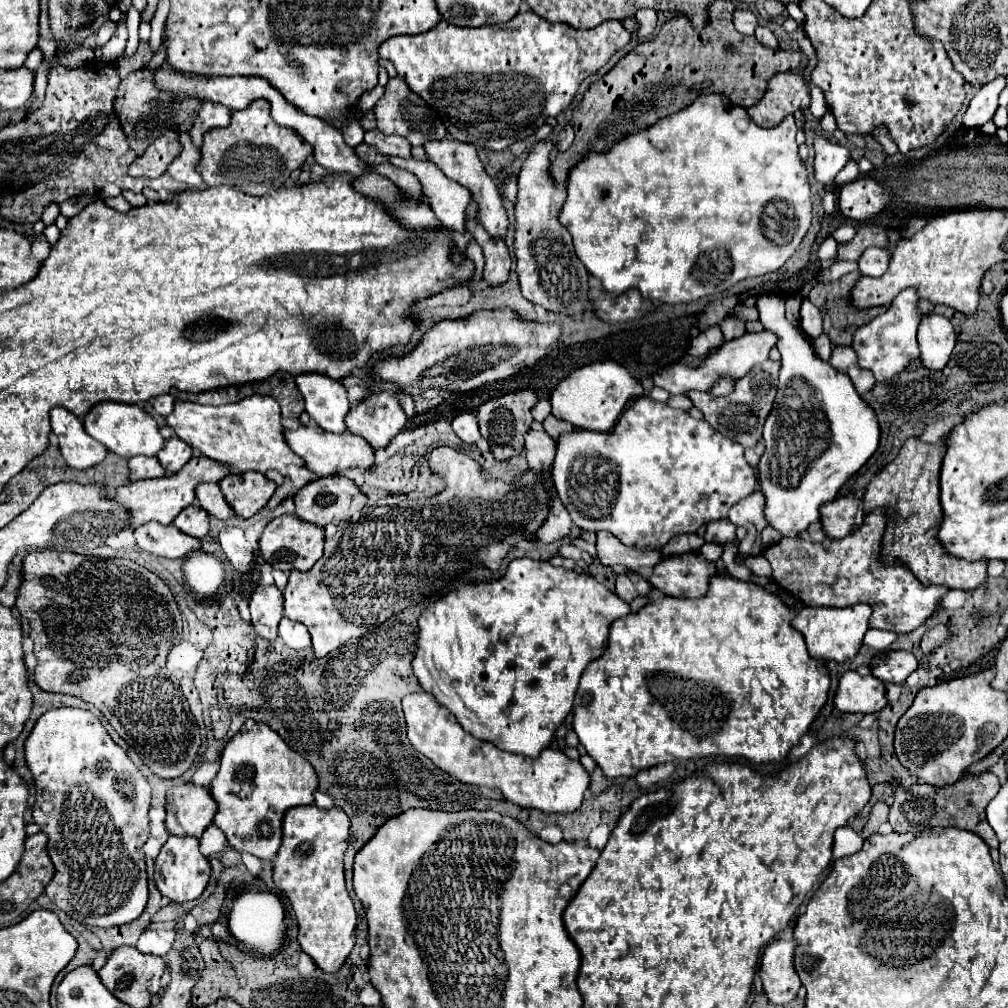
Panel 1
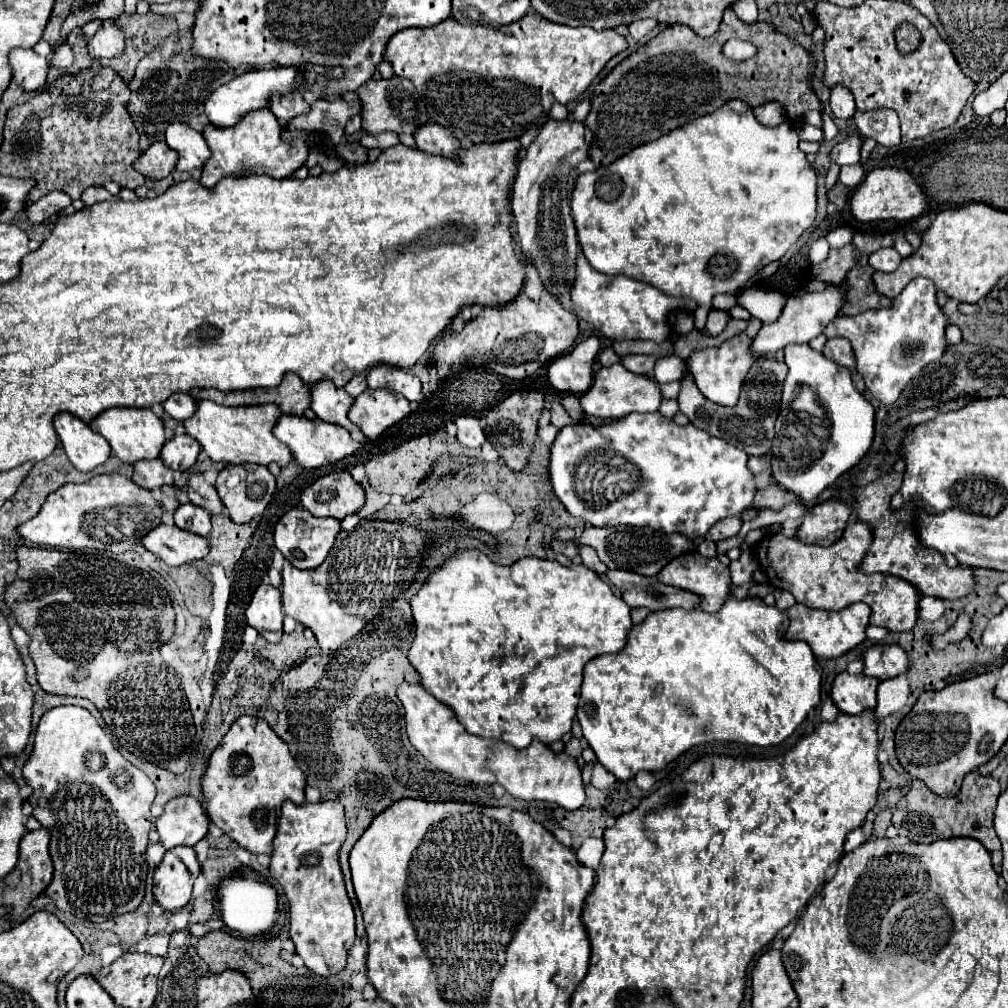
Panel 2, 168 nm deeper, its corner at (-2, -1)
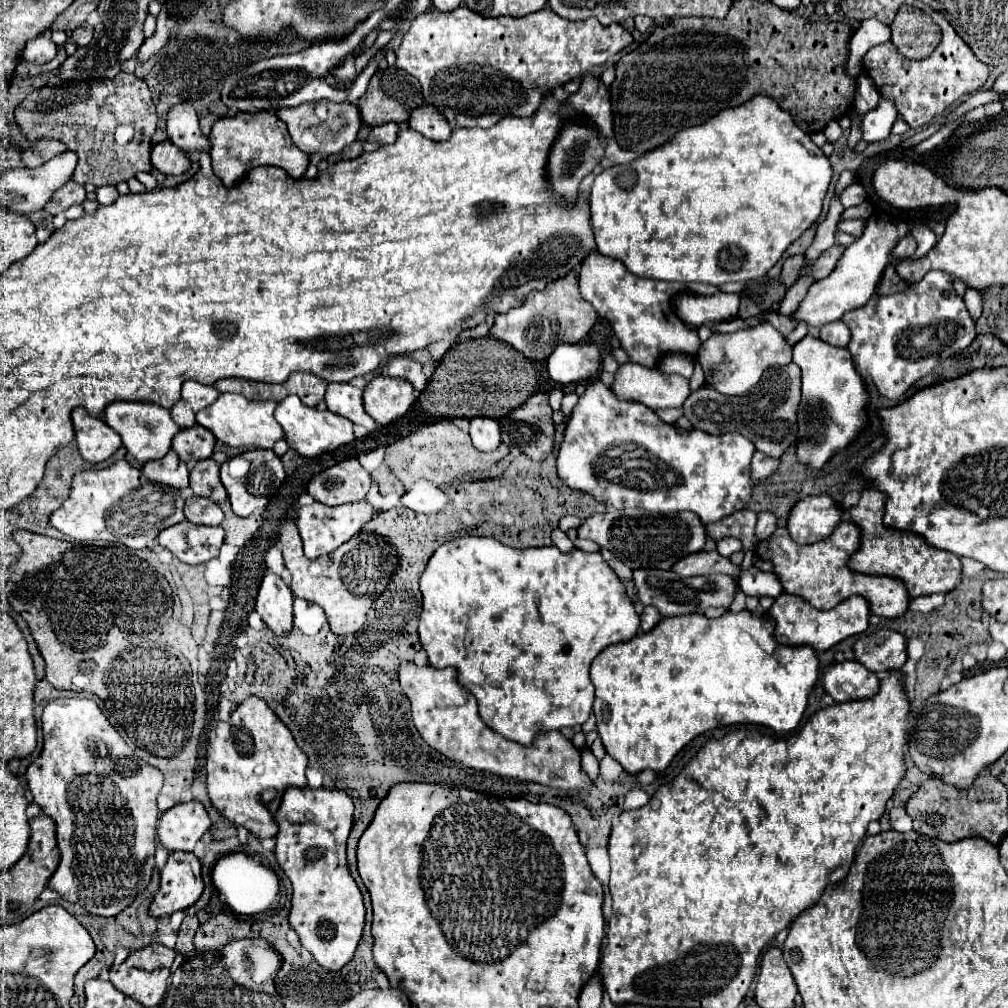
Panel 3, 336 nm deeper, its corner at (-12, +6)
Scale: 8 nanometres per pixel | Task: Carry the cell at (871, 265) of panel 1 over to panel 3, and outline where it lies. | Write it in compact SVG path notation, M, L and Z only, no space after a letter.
M907 236L907 238L903 238L903 240L897 244L897 248L893 250L893 256L895 256L895 258L907 258L907 256L911 256L911 254L915 252L915 248L917 248L915 238L913 238L913 236Z

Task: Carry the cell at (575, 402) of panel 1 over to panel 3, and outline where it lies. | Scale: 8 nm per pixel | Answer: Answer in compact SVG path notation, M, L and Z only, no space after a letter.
M631 362L619 366L611 388L617 398L641 402L651 410L679 408L691 394L687 378L679 374L663 374L657 368L651 370Z

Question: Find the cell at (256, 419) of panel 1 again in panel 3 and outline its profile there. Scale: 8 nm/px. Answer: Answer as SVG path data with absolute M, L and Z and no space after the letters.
M221 394L211 406L197 412L197 424L205 426L215 434L219 442L231 448L273 448L277 440L283 438L283 430L273 418L277 402L255 402L241 394Z

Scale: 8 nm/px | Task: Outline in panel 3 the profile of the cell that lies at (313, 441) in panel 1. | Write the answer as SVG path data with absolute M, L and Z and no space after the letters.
M289 396L285 400L281 400L277 404L277 410L275 410L275 420L281 424L283 432L285 432L285 440L287 444L297 450L301 456L305 458L315 458L323 452L329 452L329 450L335 450L343 444L349 444L355 440L353 436L353 424L339 416L339 414L333 414L329 410L317 410L317 408L309 408L305 406L297 396Z

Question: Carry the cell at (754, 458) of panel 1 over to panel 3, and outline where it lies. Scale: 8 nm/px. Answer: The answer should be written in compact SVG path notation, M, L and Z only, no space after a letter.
M755 452L753 454L753 460L751 460L751 478L755 482L761 482L765 478L769 478L779 466L779 460L773 460L773 458L765 458L765 454L761 452Z

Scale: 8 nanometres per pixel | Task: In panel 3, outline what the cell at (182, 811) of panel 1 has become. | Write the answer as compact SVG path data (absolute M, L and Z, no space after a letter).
M199 802L177 804L163 812L157 826L157 838L169 852L193 852L201 836L211 828L207 810Z

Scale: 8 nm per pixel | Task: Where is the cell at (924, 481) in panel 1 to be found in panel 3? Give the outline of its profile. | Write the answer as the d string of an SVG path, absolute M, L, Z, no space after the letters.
M873 488L863 490L857 506L849 508L849 516L853 524L861 530L861 546L849 558L849 570L861 574L875 576L891 576L905 584L911 598L915 596L931 596L931 594L947 594L961 582L961 562L955 554L929 546L919 534L901 532L895 528L883 526L883 510L885 496Z

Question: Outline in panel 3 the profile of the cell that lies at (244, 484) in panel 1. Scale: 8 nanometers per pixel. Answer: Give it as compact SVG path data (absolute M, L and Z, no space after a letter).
M249 450L249 452L243 452L241 456L251 464L247 476L245 478L231 478L229 472L227 472L227 462L225 462L225 464L221 464L221 482L223 482L223 486L229 494L233 512L237 516L245 518L245 516L253 514L255 510L261 510L261 508L267 506L269 498L277 492L277 488L285 480L285 470L283 470L279 456L273 450Z

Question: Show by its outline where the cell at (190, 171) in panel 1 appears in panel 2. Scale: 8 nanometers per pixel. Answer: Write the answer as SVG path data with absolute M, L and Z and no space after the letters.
M185 123L169 125L165 133L165 143L179 155L179 161L175 165L177 171L191 173L195 169L201 169L211 157L203 135Z

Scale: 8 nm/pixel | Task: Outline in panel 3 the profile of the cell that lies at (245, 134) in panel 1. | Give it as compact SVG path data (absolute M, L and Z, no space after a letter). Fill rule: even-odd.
M241 112L237 116L223 116L213 124L213 130L209 134L211 142L211 158L213 158L213 172L221 178L225 186L235 186L245 178L245 174L255 168L255 166L277 166L283 168L291 178L303 178L307 166L309 166L309 156L305 156L297 146L293 146L293 140L289 138L285 122L277 118L275 112ZM241 150L241 154L239 154ZM237 152L237 156L233 156ZM247 152L247 154L245 154Z

